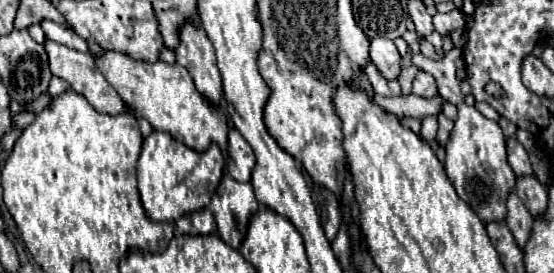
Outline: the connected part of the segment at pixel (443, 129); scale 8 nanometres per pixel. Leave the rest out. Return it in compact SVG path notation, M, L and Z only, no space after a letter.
M440 112L436 118L438 118L438 136L436 136L436 140L438 140L440 144L446 144L448 136L450 136L450 132L452 132L454 122L452 122L452 120L448 120L442 112Z

